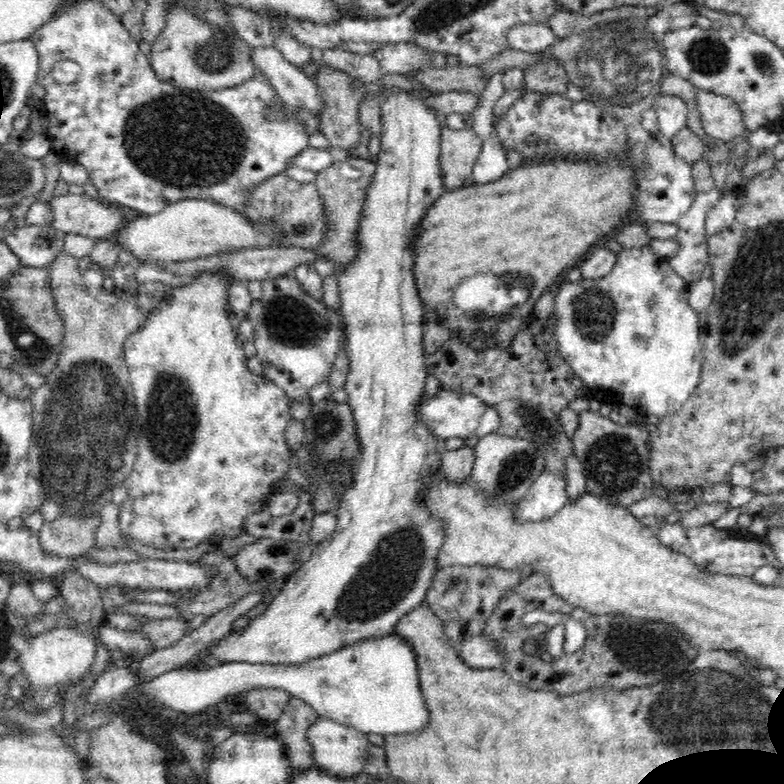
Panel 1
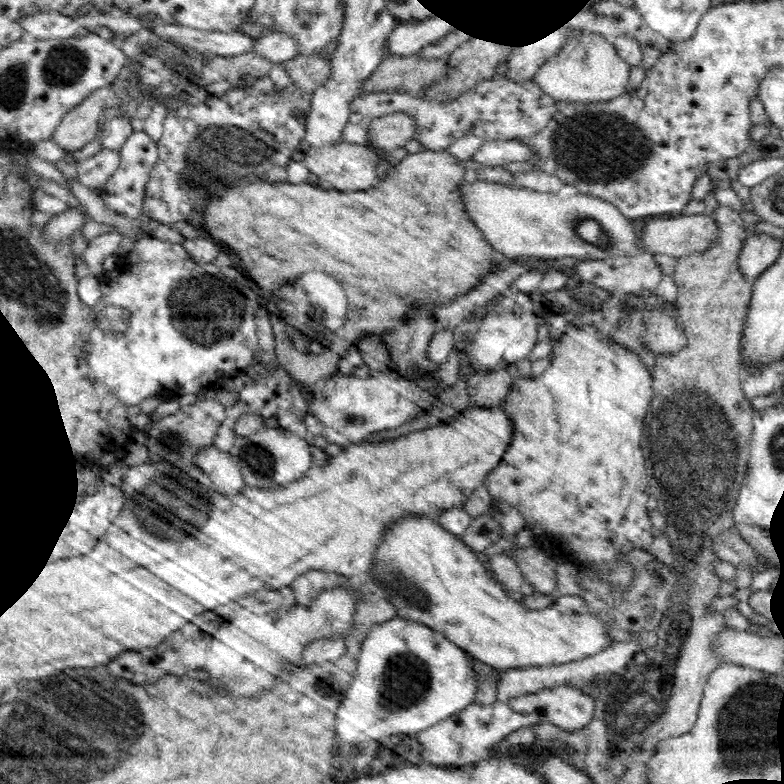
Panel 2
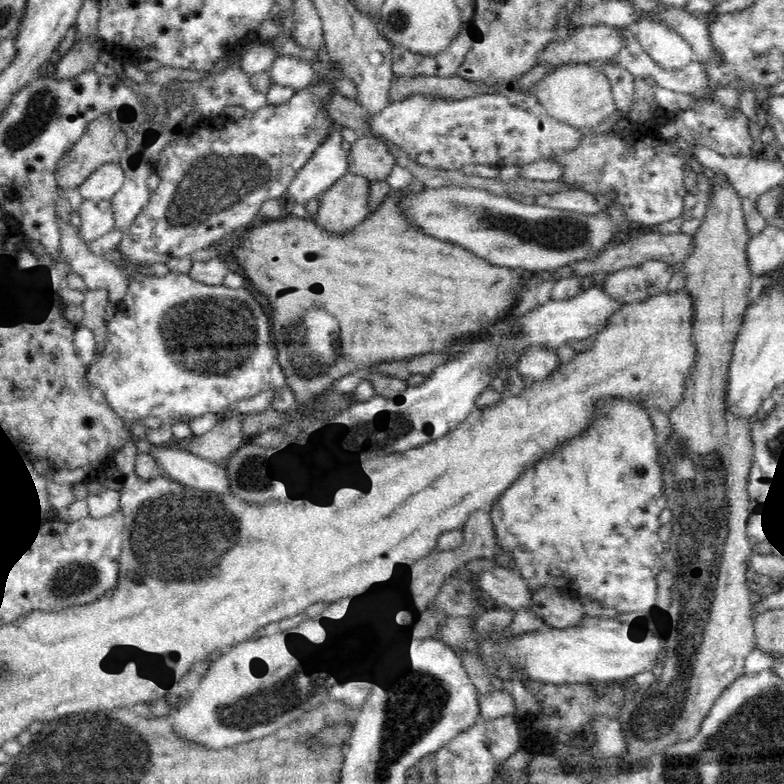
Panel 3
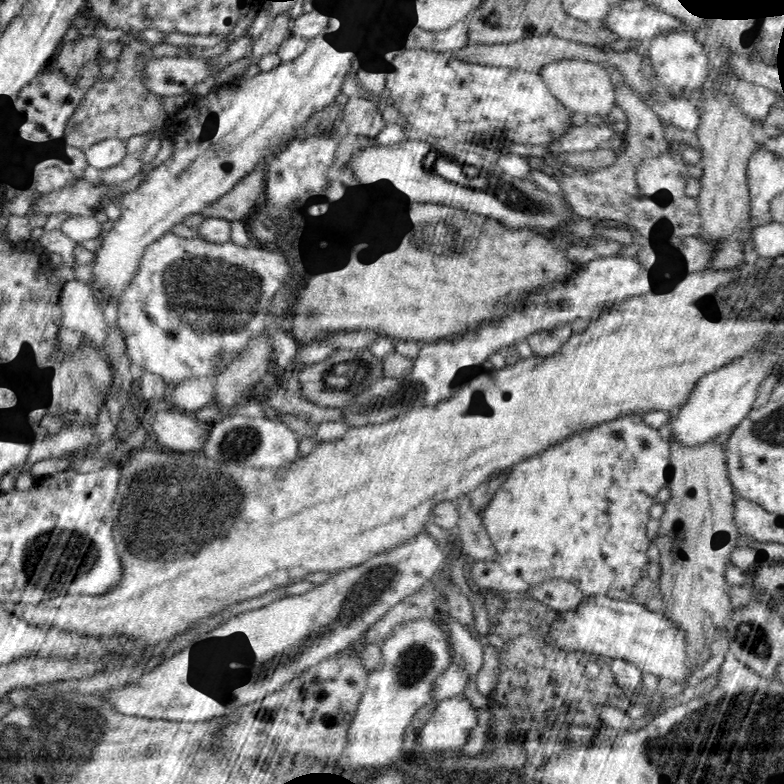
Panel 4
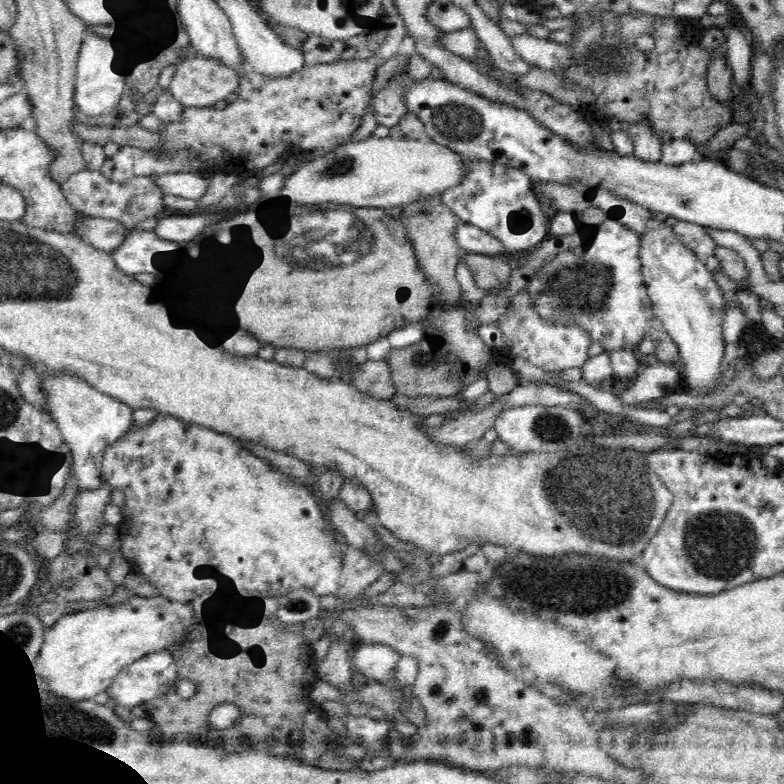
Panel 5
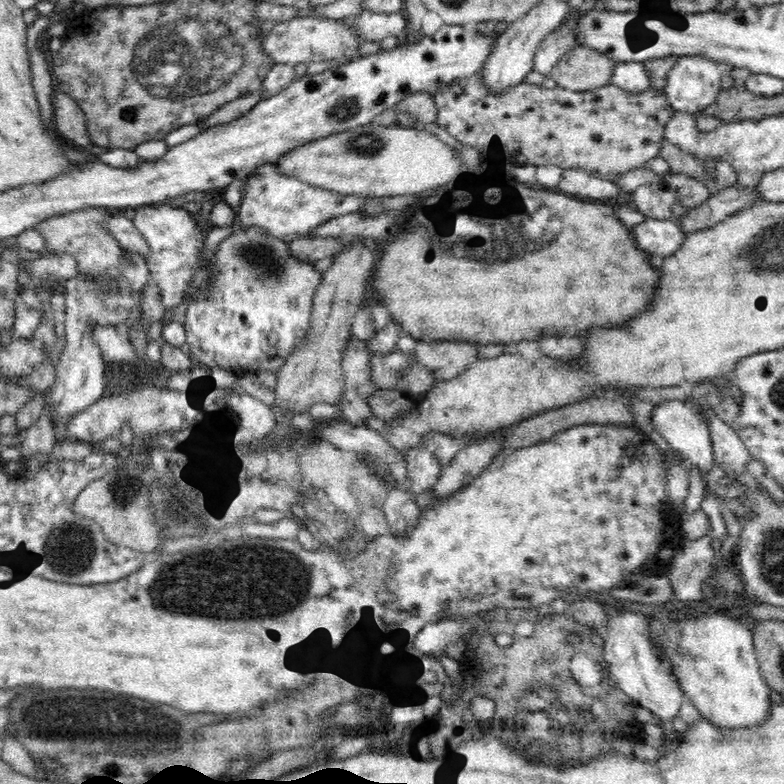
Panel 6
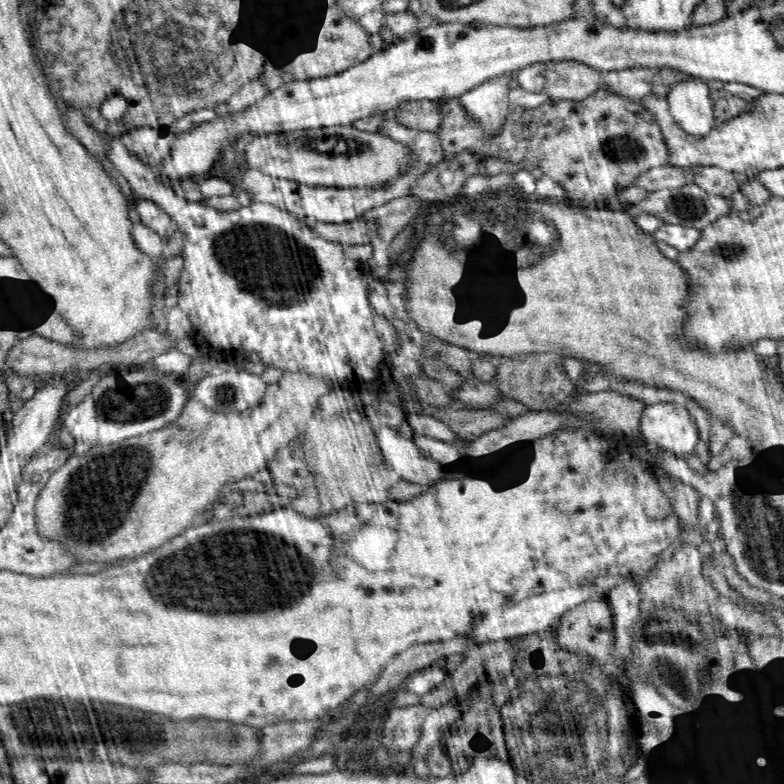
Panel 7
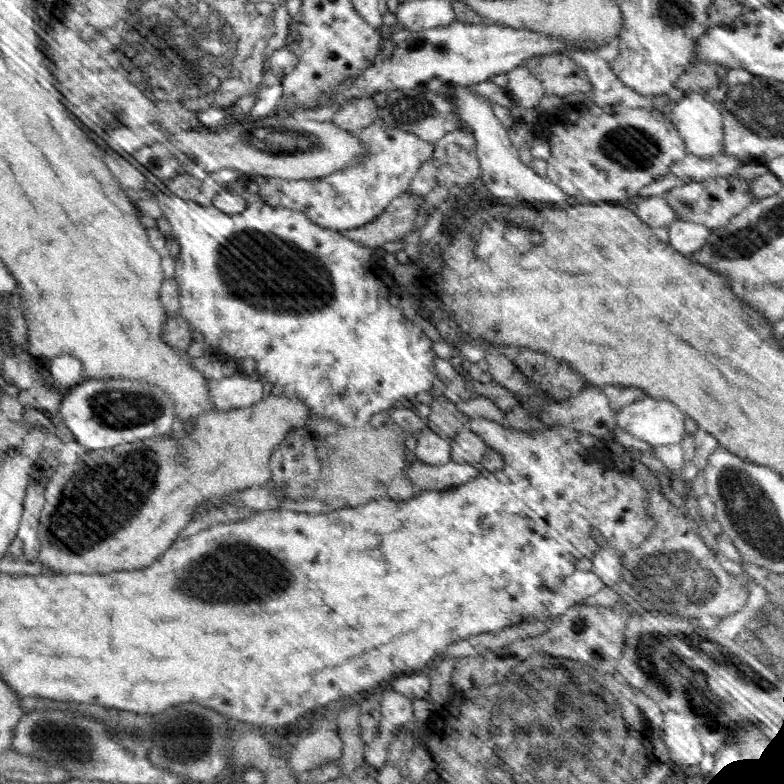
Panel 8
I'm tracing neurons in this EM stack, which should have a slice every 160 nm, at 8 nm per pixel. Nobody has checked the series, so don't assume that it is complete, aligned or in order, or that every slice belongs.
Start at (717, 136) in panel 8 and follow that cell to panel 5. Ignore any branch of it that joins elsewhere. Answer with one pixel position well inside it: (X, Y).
(99, 79)

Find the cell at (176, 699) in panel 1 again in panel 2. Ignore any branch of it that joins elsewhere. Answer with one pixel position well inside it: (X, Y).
(408, 677)

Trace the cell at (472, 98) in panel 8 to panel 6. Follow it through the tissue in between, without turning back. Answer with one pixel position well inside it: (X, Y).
(511, 57)

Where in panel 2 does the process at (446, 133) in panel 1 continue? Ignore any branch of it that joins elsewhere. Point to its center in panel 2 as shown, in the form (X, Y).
(346, 166)

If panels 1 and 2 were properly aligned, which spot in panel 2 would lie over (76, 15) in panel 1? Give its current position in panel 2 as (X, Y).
(712, 35)

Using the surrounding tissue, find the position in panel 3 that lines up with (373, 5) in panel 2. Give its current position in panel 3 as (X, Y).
(364, 33)

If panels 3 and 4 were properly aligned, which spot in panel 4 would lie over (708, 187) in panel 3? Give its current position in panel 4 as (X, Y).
(713, 190)

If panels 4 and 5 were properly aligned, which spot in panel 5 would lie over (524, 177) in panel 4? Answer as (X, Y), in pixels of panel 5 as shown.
(255, 180)

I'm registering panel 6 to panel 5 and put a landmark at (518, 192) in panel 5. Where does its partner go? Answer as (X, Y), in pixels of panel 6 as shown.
(268, 191)

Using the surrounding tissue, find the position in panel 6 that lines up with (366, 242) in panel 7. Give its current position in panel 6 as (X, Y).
(366, 245)

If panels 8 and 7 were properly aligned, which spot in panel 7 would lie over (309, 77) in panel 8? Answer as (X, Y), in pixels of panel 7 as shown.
(314, 78)

